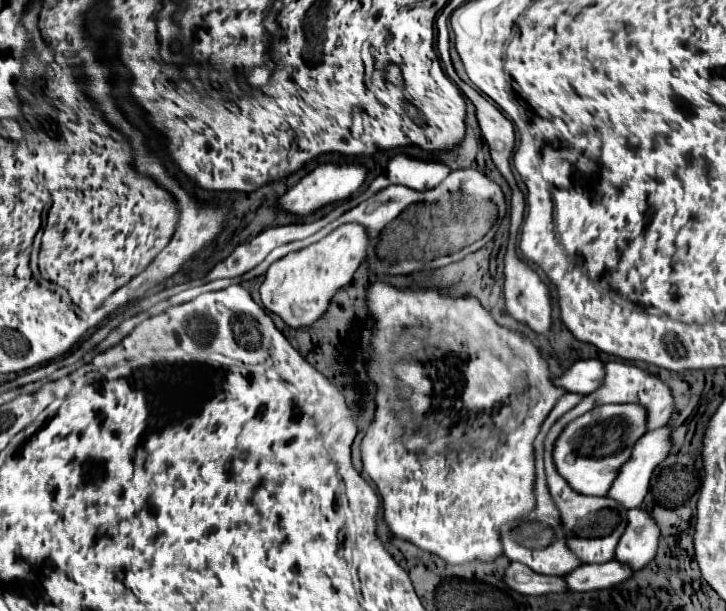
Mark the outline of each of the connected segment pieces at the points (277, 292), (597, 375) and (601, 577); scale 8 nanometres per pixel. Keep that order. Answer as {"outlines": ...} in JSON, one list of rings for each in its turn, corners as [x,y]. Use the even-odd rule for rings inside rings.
{"outlines":[[[[343,224],[339,226],[339,230],[333,230],[321,242],[287,254],[285,258],[277,260],[265,274],[265,282],[261,284],[263,306],[275,312],[289,328],[311,326],[317,318],[325,314],[337,290],[351,282],[353,272],[365,258],[367,244],[369,238],[363,226]]],[[[579,360],[573,362],[561,376],[553,380],[555,386],[565,388],[575,394],[589,394],[599,388],[603,382],[603,364],[601,360]]],[[[615,560],[607,564],[583,564],[577,566],[571,574],[563,576],[569,592],[593,592],[603,588],[613,588],[627,580],[633,570]]]]}

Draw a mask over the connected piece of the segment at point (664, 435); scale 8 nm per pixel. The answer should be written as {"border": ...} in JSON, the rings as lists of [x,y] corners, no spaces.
{"border":[[[661,426],[659,430],[647,432],[643,434],[643,438],[639,438],[639,442],[635,442],[633,450],[631,450],[631,458],[619,468],[619,474],[615,478],[615,482],[611,484],[611,490],[607,492],[607,498],[617,500],[623,508],[639,508],[645,494],[649,492],[649,480],[653,470],[667,458],[671,450],[671,428],[669,426]]]}

